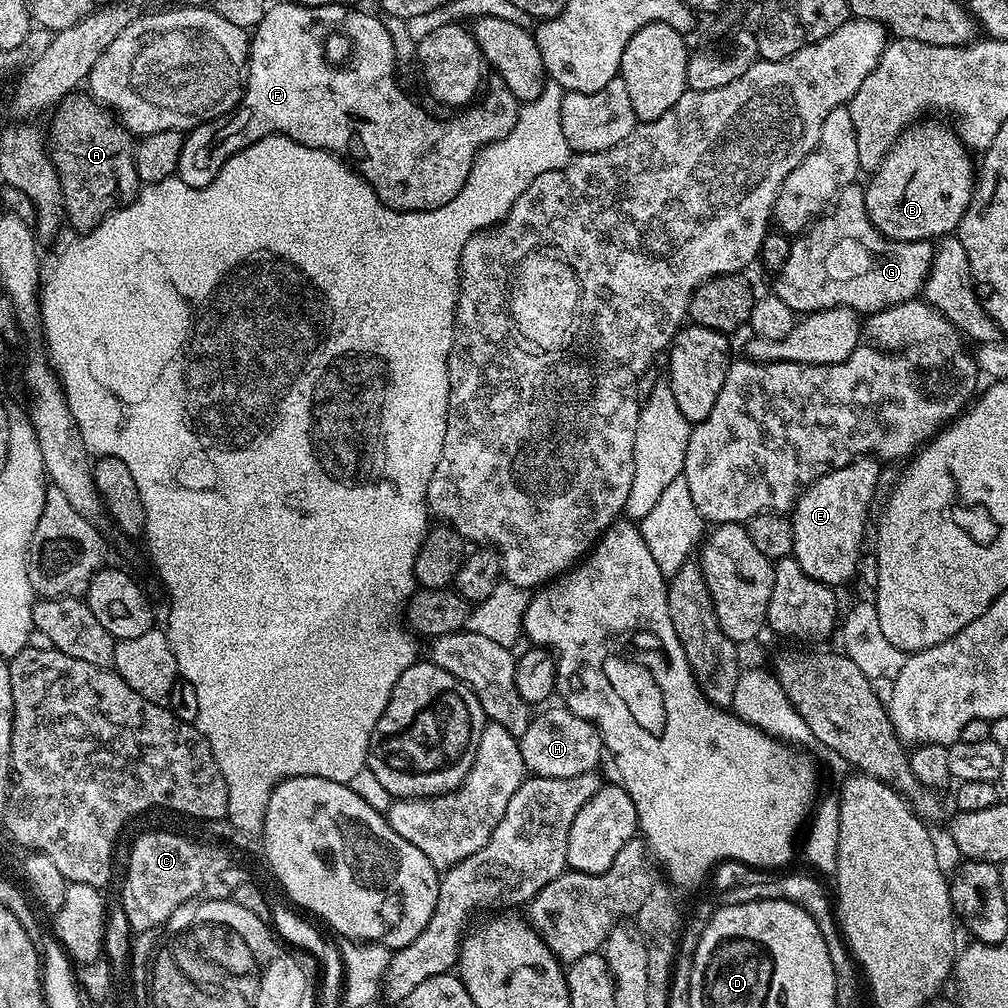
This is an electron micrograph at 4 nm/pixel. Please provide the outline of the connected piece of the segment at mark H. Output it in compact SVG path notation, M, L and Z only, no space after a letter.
M566 707L547 708L531 717L526 732L518 738L525 769L533 776L546 778L574 778L593 771L600 755L603 757L606 752L600 731L589 720L578 718L578 714Z

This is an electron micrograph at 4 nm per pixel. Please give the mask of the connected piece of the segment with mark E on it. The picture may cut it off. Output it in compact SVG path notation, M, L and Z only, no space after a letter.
M857 458L813 480L792 505L792 555L798 566L810 574L810 578L829 586L837 586L857 575L857 564L864 548L864 527L868 524L868 507L872 504L872 495L880 480L880 467L882 464L879 459Z

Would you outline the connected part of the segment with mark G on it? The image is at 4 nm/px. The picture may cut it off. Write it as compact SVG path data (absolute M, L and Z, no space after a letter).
M859 183L848 184L837 192L830 205L831 212L832 216L824 214L819 217L818 221L824 228L816 227L813 222L792 240L790 258L786 258L775 277L775 296L782 298L786 306L790 306L797 314L821 312L823 308L837 306L852 308L858 314L871 314L891 308L894 304L905 304L907 300L917 299L921 295L924 279L928 277L932 265L933 241L887 240L870 222L864 201L864 188Z

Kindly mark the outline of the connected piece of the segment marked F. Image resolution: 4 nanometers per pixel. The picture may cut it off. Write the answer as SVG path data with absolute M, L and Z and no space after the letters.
M296 2L296 4L273 3L269 7L267 14L262 18L262 22L250 36L247 83L244 85L240 104L232 112L224 116L211 130L209 125L200 124L185 135L182 158L178 158L178 166L176 167L176 175L179 176L180 180L186 182L186 186L191 188L210 186L213 178L220 172L220 167L234 154L246 150L251 144L267 136L289 136L294 142L305 144L311 148L321 148L339 156L341 160L355 168L359 176L376 191L378 198L383 204L390 206L394 210L407 213L429 212L438 206L446 206L446 202L450 202L450 198L454 198L458 194L458 190L462 190L462 186L466 186L466 178L470 174L474 158L479 154L480 150L488 144L497 144L502 138L506 138L506 134L510 134L510 130L514 130L522 107L521 101L504 100L502 96L486 94L486 104L480 104L481 102L473 103L471 106L457 111L460 113L453 120L435 120L426 109L419 108L400 89L400 84L396 81L396 44L392 41L392 36L388 33L387 26L383 24L385 21L379 15L376 16L371 16L368 12L355 12L354 9L347 8L344 4L336 4L336 2L329 2L326 6L314 6L313 8L306 7L302 2Z

